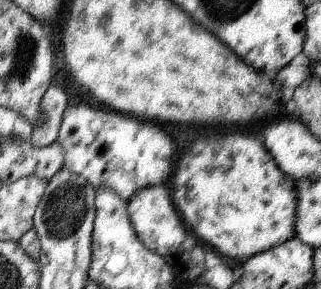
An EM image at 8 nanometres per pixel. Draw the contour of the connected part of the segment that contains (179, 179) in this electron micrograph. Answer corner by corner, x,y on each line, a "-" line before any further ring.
242,131
208,133
192,143
192,147
178,159
172,175
172,193
175,209
200,242
207,243
224,260
238,258
242,261
258,253
285,243
295,236
295,205
297,192
295,179
284,174
275,164
272,155
264,149
262,141

